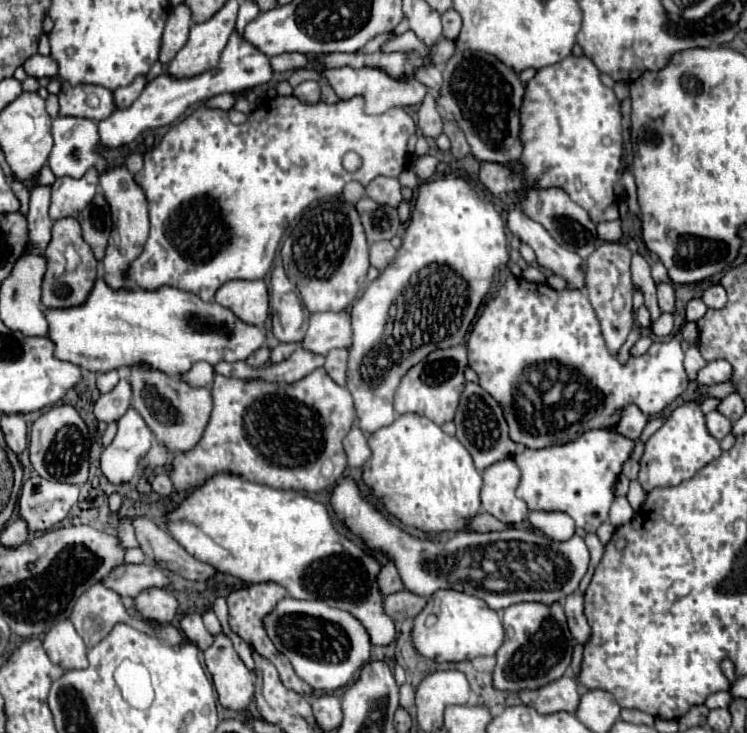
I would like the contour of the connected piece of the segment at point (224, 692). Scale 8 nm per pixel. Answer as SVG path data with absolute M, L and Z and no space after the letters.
M225 634L215 636L213 646L205 650L205 664L213 676L221 706L233 712L247 710L253 700L253 676Z

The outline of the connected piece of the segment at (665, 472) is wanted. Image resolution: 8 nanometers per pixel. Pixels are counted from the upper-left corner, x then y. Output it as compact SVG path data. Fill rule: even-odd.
M685 402L679 408L671 412L667 422L647 440L645 454L641 458L641 470L639 470L639 482L645 488L645 492L651 492L659 486L677 486L683 480L693 478L703 466L713 462L721 456L719 442L709 436L705 428L705 416L695 402Z

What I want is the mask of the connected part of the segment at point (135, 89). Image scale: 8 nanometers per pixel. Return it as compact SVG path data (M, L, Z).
M139 76L139 78L133 80L133 84L129 84L129 86L125 86L125 88L117 88L117 90L113 92L115 108L117 108L117 110L123 110L123 108L131 106L131 102L141 94L141 90L145 88L145 84L147 84L145 76Z

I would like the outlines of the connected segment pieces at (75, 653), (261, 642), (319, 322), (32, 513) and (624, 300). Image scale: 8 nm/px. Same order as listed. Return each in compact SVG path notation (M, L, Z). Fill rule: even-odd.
M69 620L57 622L43 640L45 652L51 662L61 666L63 670L87 668L87 646L81 636L75 632Z
M267 582L267 584L247 584L247 586L241 586L241 588L235 588L231 590L231 594L227 596L227 606L229 606L229 628L239 636L243 638L247 644L251 644L255 648L255 652L259 652L263 658L267 658L279 672L279 678L283 682L283 686L287 686L289 690L295 690L297 694L303 694L303 696L313 696L315 690L311 686L307 686L307 682L303 682L291 662L273 646L273 642L269 640L267 632L265 632L265 626L263 626L263 618L277 606L279 600L283 600L287 596L287 590L283 590L283 586L279 584L273 584L273 582Z
M319 312L309 318L309 328L301 340L305 350L313 354L327 354L333 348L351 346L351 324L347 312Z
M31 476L25 480L19 496L19 518L27 522L31 534L45 532L57 526L77 502L79 488L73 484L47 482Z
M603 242L599 248L587 258L587 274L585 288L595 308L595 314L601 322L601 330L607 342L607 348L617 354L621 344L625 342L631 326L635 324L633 314L633 280L631 280L631 250L619 242Z

